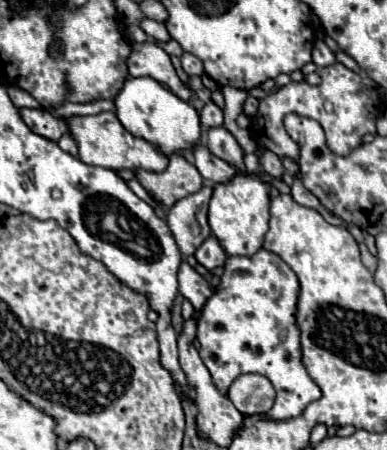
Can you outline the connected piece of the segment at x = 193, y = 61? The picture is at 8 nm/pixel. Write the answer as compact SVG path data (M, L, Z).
M183 52L181 68L185 70L187 76L203 76L203 62L197 56L189 54L189 52Z

